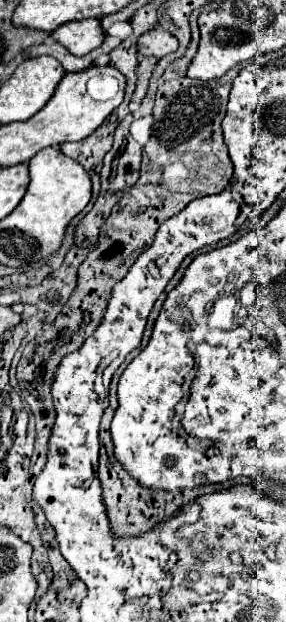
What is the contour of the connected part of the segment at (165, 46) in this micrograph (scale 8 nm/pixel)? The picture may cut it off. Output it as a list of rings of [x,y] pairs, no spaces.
[[[156,29],[148,31],[138,39],[138,53],[142,53],[144,57],[162,59],[170,53],[176,53],[176,49],[178,49],[176,37],[170,33],[160,33]]]

